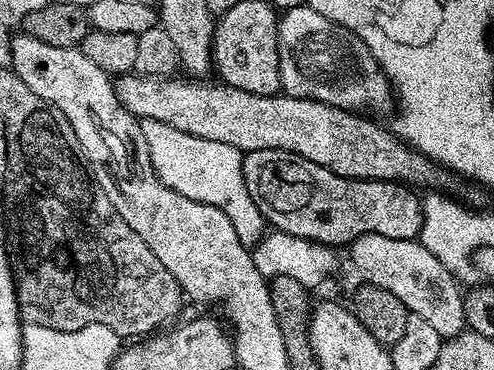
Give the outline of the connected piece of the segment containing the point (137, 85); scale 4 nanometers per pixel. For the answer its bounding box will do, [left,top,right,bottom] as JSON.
[114,73,444,188]

